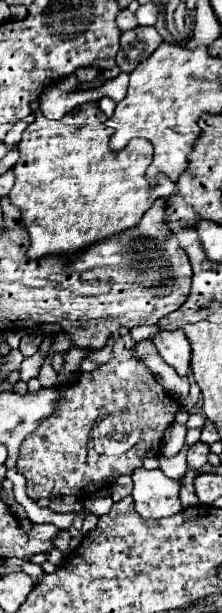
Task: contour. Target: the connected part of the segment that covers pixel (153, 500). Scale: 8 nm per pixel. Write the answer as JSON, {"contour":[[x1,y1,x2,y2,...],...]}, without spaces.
{"contour":[[136,469,132,473,134,481,134,503,136,511,144,519,162,519,180,513,184,507,180,503,180,485,168,479,160,469,146,471]]}

